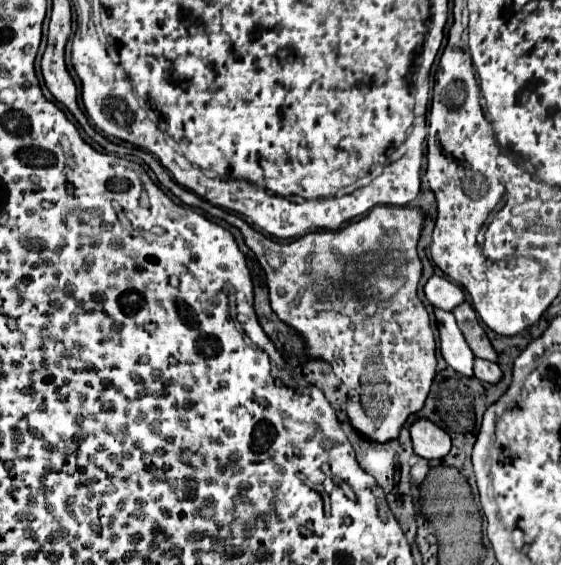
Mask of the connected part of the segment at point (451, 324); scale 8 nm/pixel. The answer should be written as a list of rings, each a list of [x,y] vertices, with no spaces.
[[[434,309],[434,315],[436,315],[436,321],[438,321],[438,331],[440,331],[440,351],[442,351],[442,357],[446,359],[446,363],[466,375],[466,377],[474,377],[474,371],[472,371],[472,361],[476,359],[476,355],[472,353],[472,349],[468,347],[460,327],[456,325],[456,319],[452,313],[448,311],[442,311],[442,309]]]

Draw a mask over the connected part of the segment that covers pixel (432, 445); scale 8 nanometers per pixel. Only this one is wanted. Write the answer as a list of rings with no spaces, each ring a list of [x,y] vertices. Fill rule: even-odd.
[[[420,419],[410,427],[414,453],[424,459],[444,459],[450,451],[450,435],[428,419]]]

